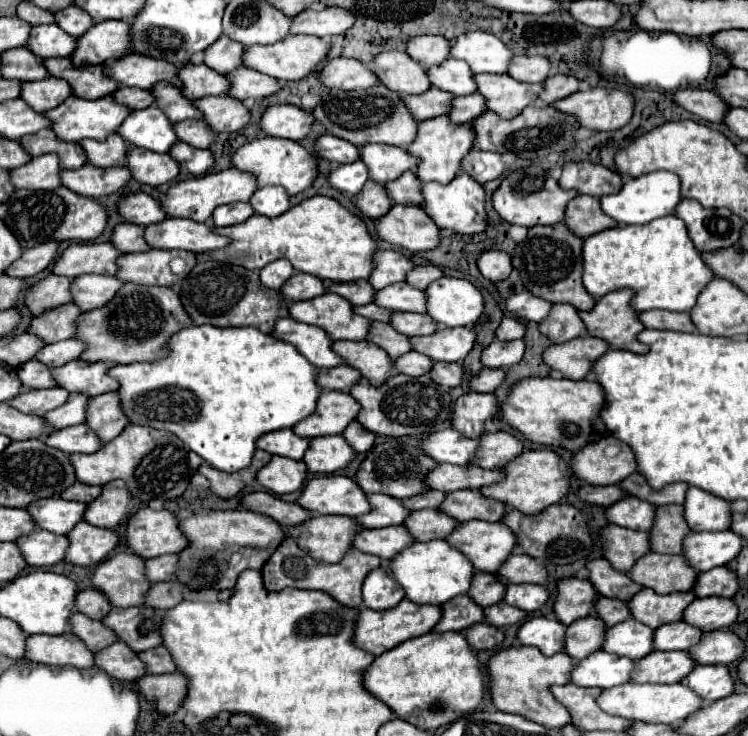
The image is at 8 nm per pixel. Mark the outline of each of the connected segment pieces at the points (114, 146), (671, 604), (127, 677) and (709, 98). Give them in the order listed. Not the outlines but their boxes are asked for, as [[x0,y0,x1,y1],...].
[[77,134,127,166],[627,588,695,628],[95,642,147,682],[671,88,727,122]]

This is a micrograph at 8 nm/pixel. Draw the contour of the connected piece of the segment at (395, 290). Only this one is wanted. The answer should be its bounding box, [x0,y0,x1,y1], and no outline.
[373,282,425,312]

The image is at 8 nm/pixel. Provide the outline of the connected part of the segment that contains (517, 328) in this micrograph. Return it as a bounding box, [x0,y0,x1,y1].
[495,316,525,340]

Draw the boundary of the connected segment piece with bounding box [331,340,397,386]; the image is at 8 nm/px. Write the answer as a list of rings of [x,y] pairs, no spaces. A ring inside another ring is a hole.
[[[335,340],[331,348],[337,356],[343,358],[345,364],[359,370],[361,376],[375,386],[381,386],[389,376],[397,374],[393,366],[393,358],[389,358],[389,354],[381,350],[377,344],[371,344],[367,340],[363,342]]]

